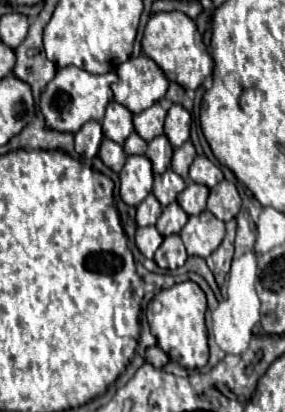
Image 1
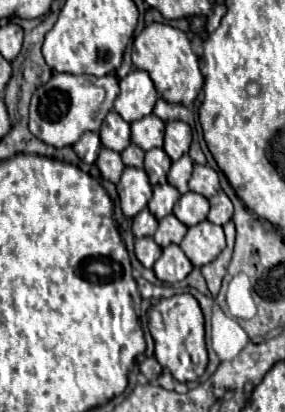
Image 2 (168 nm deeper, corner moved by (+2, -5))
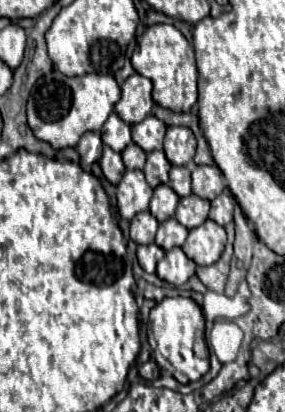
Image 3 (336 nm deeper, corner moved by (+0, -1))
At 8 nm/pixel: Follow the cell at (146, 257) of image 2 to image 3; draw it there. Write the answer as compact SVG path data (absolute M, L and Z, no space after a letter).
M157 244L137 246L137 258L139 258L139 264L141 264L141 268L145 272L155 272L155 266L163 256L165 256L165 250L159 248Z

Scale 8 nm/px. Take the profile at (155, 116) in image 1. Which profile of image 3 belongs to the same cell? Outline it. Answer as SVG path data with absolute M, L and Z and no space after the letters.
M147 116L143 122L133 124L131 132L133 132L133 142L137 146L141 146L147 154L153 150L163 150L163 138L165 138L165 122L155 118L155 116Z

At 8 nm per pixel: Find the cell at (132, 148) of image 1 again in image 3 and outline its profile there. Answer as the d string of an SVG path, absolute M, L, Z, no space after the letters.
M129 144L123 152L121 152L121 156L123 156L123 162L125 162L125 168L127 170L143 170L143 166L145 166L145 152L137 146L137 144Z

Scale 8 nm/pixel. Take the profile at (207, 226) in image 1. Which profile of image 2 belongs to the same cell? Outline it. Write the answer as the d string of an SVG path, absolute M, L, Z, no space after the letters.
M203 220L195 226L191 226L179 244L185 256L193 262L193 266L205 266L217 258L217 254L225 246L225 234L221 226L211 224L209 220Z

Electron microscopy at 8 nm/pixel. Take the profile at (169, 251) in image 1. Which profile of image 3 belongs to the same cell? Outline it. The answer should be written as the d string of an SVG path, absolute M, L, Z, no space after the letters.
M171 248L157 264L157 276L169 284L181 286L195 274L195 268L197 264L189 260L181 248Z

